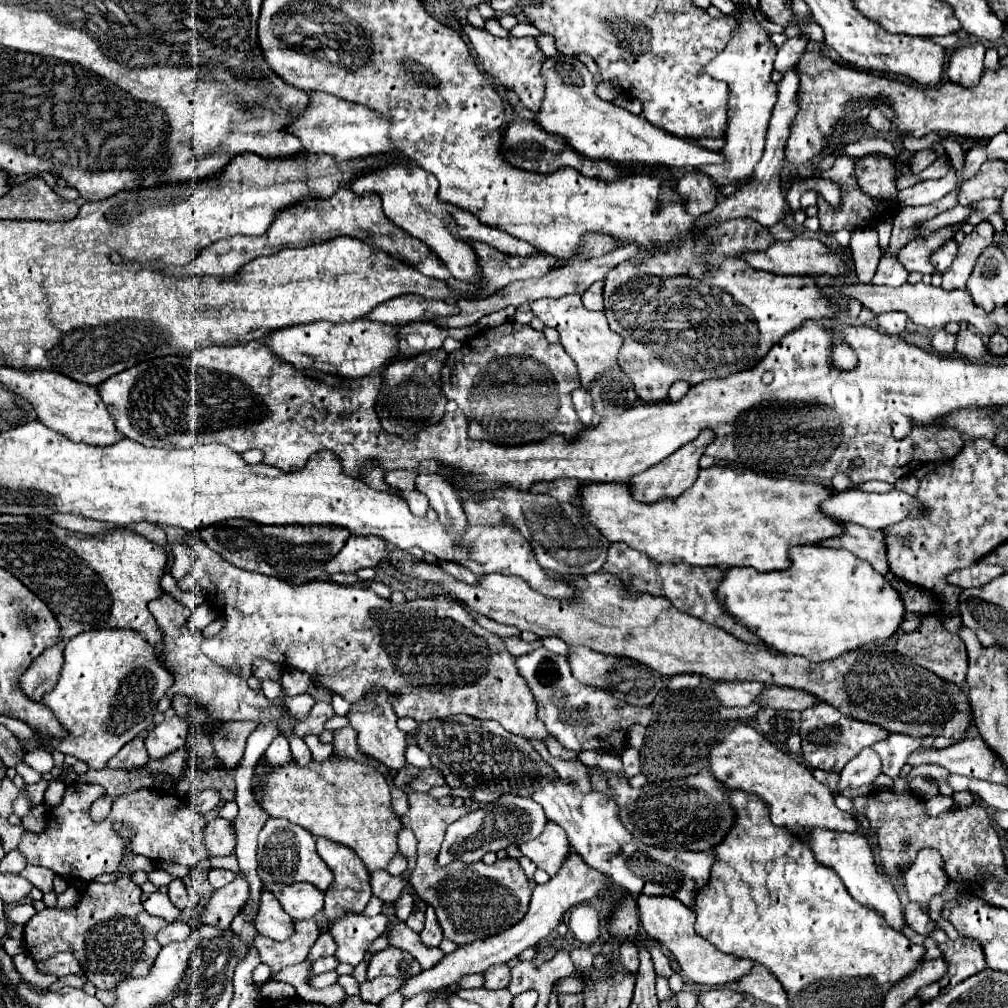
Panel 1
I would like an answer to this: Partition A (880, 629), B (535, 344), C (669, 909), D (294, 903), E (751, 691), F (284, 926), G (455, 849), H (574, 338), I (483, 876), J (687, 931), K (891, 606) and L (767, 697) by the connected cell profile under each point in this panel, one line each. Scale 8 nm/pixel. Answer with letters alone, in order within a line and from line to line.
A K
B
C J
D
E
F
G
H
I
L

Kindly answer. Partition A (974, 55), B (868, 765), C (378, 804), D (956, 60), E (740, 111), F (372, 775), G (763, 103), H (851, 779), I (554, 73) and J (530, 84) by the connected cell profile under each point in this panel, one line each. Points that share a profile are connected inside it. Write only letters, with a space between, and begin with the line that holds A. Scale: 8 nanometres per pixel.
A D
B H
C F
E G
I
J

